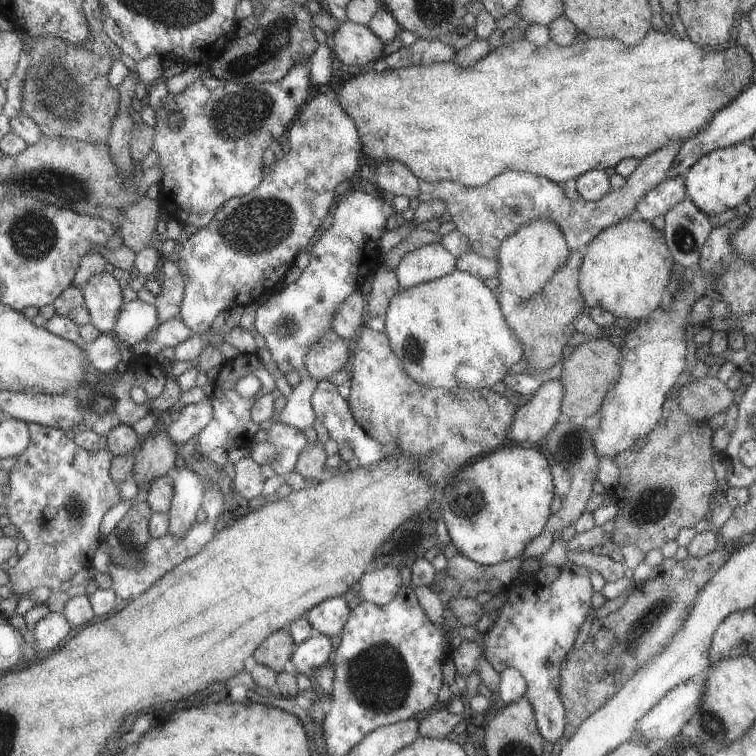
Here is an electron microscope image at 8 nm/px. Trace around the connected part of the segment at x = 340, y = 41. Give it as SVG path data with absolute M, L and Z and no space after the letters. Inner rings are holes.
M345 19L332 34L330 43L336 61L369 68L381 58L386 45L367 25L348 19Z

